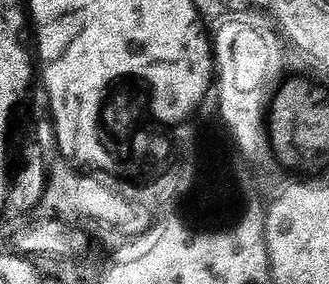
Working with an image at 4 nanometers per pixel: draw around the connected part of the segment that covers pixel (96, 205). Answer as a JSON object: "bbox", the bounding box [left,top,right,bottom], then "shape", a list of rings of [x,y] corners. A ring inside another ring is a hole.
{"bbox":[34,158,149,236],"shape":[[[57,158],[49,163],[46,176],[47,180],[42,189],[42,194],[37,201],[34,212],[40,216],[58,216],[59,223],[76,222],[78,218],[104,224],[106,227],[116,230],[123,236],[135,236],[147,229],[147,223],[141,216],[147,214],[149,207],[145,203],[136,200],[126,200],[122,195],[108,188],[98,179],[82,174],[74,169],[65,159]]]}

